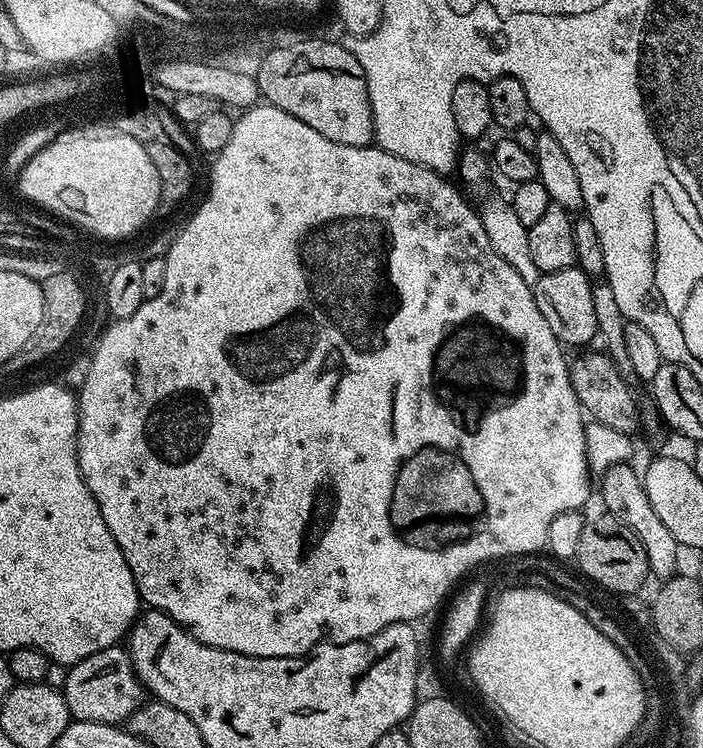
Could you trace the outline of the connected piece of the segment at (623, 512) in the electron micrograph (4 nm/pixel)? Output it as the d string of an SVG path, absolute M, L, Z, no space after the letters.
M627 462L614 465L606 470L602 475L604 482L601 486L599 483L598 492L604 495L604 504L608 507L605 508L607 515L616 516L626 526L630 526L630 530L634 530L634 534L638 534L638 542L642 542L642 546L646 550L649 573L653 577L671 578L678 572L678 568L676 568L676 551L678 551L676 539L674 534L670 534L670 530L666 530L662 518L658 518L654 506L650 506L650 498L646 498L641 473L635 472L631 466L632 464Z

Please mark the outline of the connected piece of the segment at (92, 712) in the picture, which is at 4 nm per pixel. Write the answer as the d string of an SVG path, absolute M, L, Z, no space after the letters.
M120 646L98 650L98 654L90 654L90 658L71 665L62 693L72 720L117 726L127 722L146 702L144 683L138 678L127 651Z

